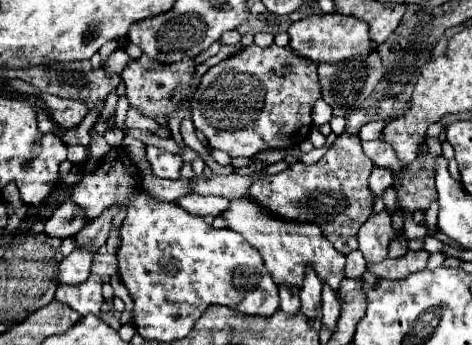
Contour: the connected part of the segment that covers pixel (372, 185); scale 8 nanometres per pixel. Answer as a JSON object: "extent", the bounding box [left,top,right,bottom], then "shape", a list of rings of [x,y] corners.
{"extent":[369,169,393,199],"shape":[[[373,169],[369,177],[369,189],[377,199],[383,197],[383,191],[389,189],[391,183],[393,183],[393,173],[389,169]]]}

